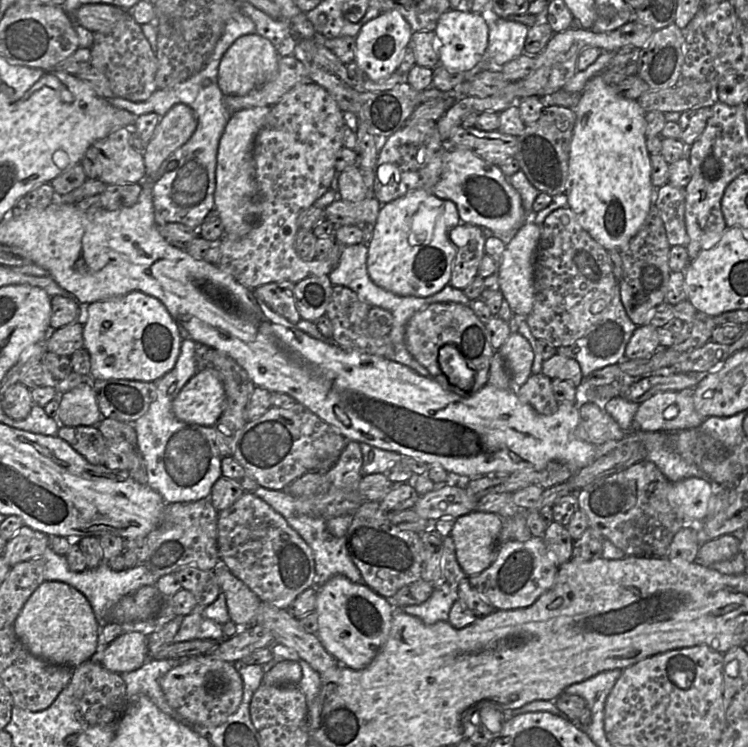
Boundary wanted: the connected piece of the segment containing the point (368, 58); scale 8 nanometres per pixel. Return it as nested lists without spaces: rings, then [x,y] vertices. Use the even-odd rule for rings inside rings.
[[[397,10],[382,12],[366,23],[356,36],[354,61],[369,79],[383,80],[398,69],[413,33],[409,23]]]

